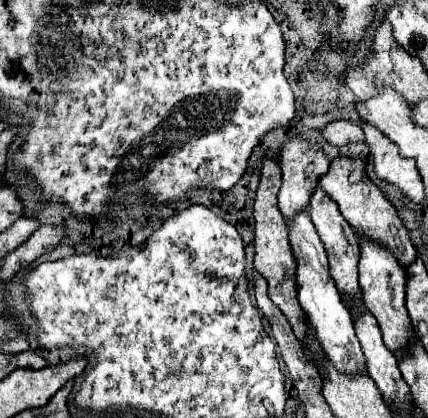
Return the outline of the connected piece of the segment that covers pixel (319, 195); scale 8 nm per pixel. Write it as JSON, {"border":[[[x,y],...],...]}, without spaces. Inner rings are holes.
{"border":[[[317,189],[313,193],[309,215],[311,215],[313,223],[315,223],[315,229],[317,229],[319,237],[321,237],[321,241],[323,241],[325,249],[327,249],[331,275],[335,279],[335,285],[337,285],[339,293],[341,293],[341,301],[351,311],[363,307],[361,287],[359,287],[359,277],[357,277],[357,261],[361,259],[361,249],[359,249],[359,239],[355,235],[355,229],[349,225],[349,221],[345,221],[345,217],[341,217],[341,211],[337,209],[335,201],[323,189]]]}

